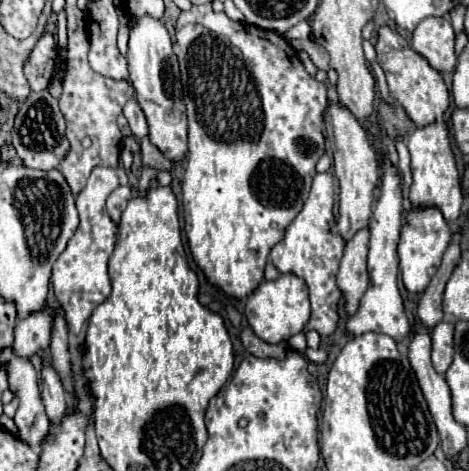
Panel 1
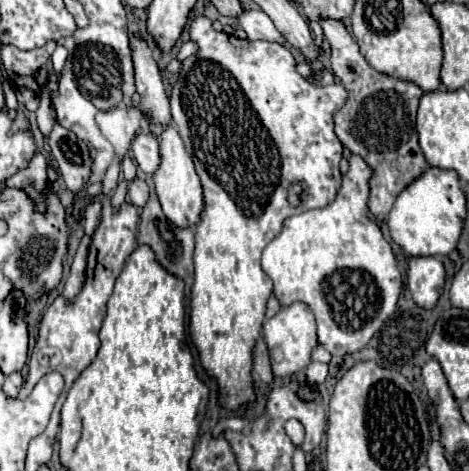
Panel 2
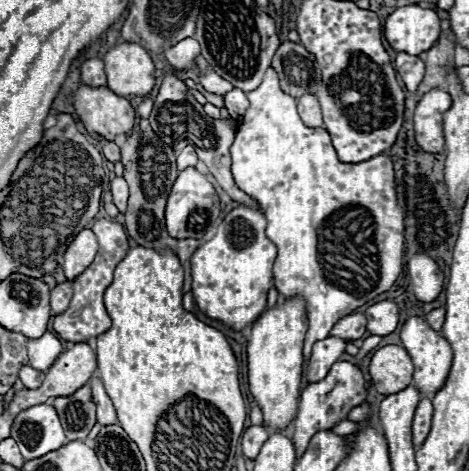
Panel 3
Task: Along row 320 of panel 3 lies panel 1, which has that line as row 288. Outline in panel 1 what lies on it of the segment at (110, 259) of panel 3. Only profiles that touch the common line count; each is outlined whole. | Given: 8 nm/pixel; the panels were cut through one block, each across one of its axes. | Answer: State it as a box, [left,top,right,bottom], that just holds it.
[52,166,128,334]

